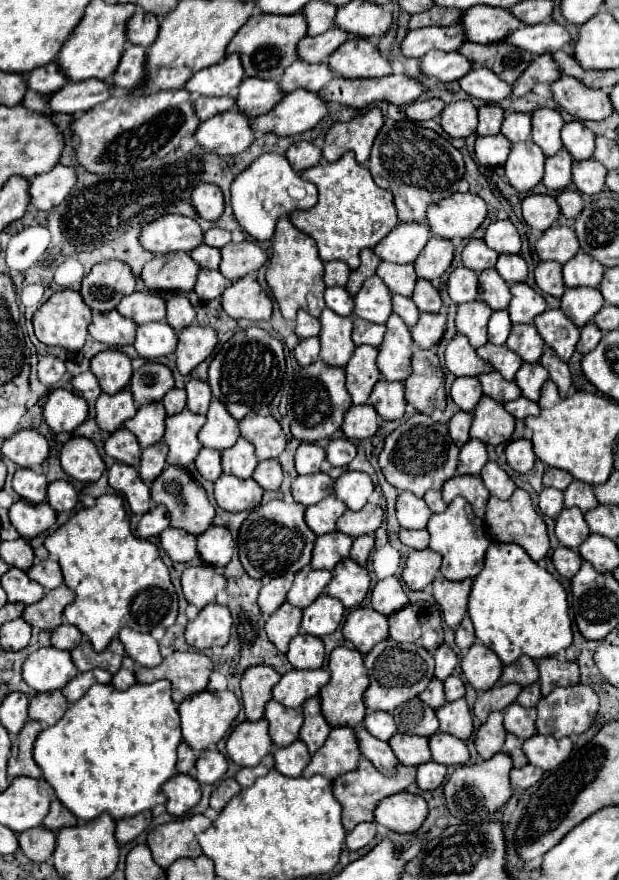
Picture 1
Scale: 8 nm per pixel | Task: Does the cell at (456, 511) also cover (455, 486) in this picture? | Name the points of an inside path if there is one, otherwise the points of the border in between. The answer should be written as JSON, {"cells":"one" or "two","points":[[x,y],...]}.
{"cells":"two","points":[[448,505],[457,496],[462,496],[463,498],[466,498],[467,502],[469,502],[469,504],[472,506],[473,512],[480,519],[484,519]]}

